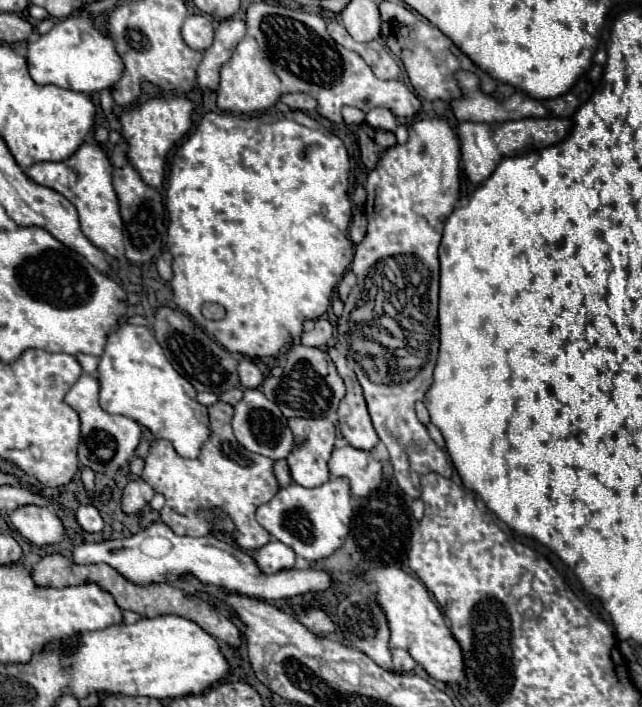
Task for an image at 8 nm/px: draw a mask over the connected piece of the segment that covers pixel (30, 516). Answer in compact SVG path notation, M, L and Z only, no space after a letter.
M21 506L21 510L13 510L11 512L11 522L13 522L13 526L29 540L29 542L33 542L33 544L37 544L37 546L47 546L47 544L51 544L51 546L55 546L55 544L59 544L61 540L63 540L63 532L65 532L65 528L63 528L63 522L59 520L59 516L53 512L53 508L49 508L49 506Z

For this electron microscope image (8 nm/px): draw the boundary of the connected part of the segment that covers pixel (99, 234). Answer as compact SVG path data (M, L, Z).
M83 144L65 162L35 162L33 166L25 168L25 174L35 184L47 186L47 188L59 192L77 208L81 230L93 246L97 246L99 250L103 250L105 254L109 254L117 260L123 256L123 252L125 252L123 250L123 222L119 216L117 194L115 194L113 182L111 182L113 166L97 144Z

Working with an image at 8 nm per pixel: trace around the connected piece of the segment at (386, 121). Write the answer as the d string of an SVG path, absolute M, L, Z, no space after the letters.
M373 108L365 114L365 124L371 126L373 130L387 130L387 132L395 132L397 128L397 120L395 116L385 110L385 108Z

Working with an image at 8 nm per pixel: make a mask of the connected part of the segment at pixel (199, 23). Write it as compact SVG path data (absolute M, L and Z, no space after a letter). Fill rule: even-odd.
M195 14L195 16L189 16L183 22L181 34L183 34L189 48L205 50L213 42L213 24L211 24L209 18L205 18L201 14Z

